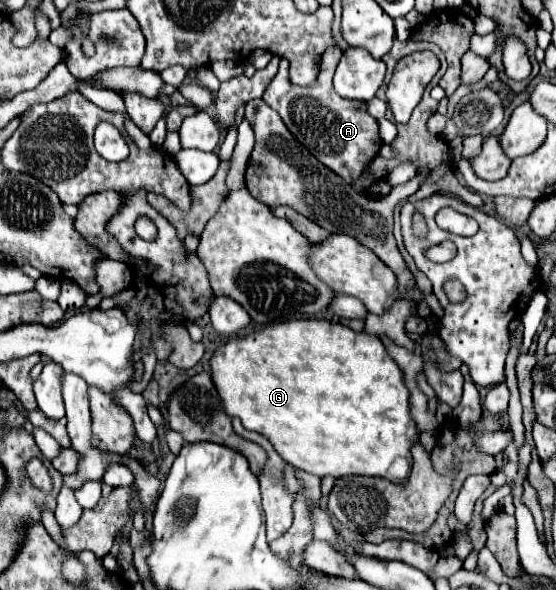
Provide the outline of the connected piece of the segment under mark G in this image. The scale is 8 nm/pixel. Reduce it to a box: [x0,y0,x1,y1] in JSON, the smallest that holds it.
[209,318,417,478]

